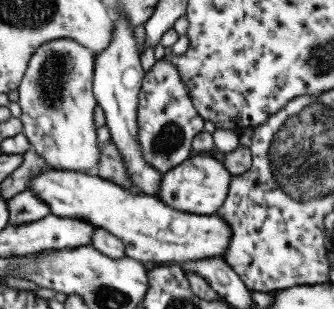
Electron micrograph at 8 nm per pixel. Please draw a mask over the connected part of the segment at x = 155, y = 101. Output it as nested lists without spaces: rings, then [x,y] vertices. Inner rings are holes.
[[[164,58],[144,74],[138,95],[137,123],[143,157],[158,172],[164,174],[192,157],[192,141],[204,130],[204,119],[197,113],[180,71]]]

